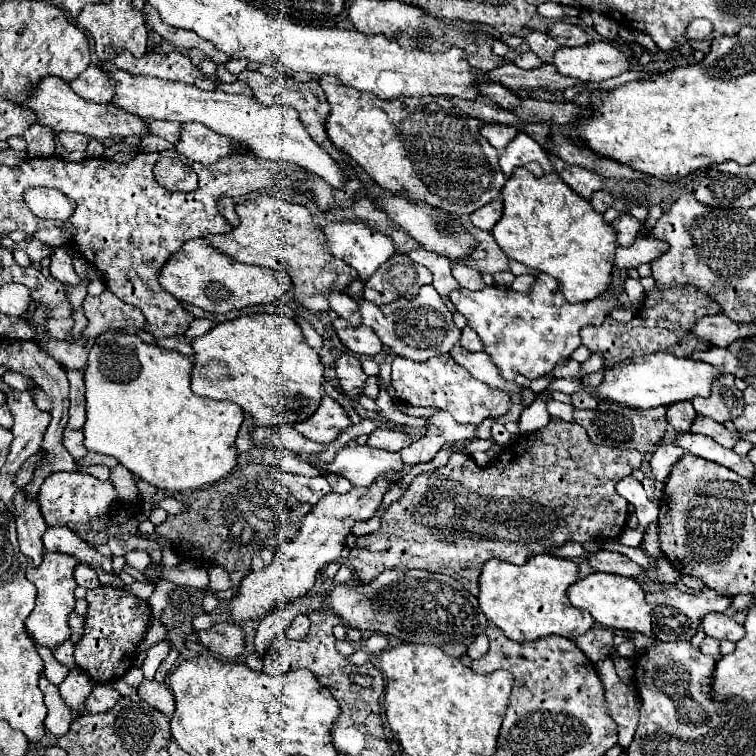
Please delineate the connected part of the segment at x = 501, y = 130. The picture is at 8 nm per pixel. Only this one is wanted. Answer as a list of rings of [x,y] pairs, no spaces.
[[[485,124],[481,134],[489,140],[489,144],[493,148],[503,152],[505,144],[509,144],[509,140],[513,140],[513,136],[517,136],[517,128],[505,126],[505,124]]]

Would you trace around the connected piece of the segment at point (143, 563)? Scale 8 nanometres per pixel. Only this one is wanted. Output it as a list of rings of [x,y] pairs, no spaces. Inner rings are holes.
[[[133,550],[133,552],[127,554],[127,564],[133,566],[133,568],[137,568],[137,570],[141,570],[141,572],[149,566],[149,562],[151,562],[151,558],[149,558],[145,552]]]

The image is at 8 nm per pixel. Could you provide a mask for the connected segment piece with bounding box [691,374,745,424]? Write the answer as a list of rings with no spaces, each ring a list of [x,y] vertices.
[[[721,374],[711,388],[711,396],[709,398],[697,398],[693,400],[693,408],[699,416],[707,416],[713,418],[717,422],[733,422],[737,416],[741,416],[743,408],[745,408],[745,400],[743,400],[743,392],[739,392],[733,384],[733,376],[731,374]]]

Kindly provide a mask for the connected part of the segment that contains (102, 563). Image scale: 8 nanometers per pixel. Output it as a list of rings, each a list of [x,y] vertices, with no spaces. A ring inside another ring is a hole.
[[[49,526],[43,534],[43,546],[47,552],[65,552],[75,556],[79,562],[85,562],[93,568],[101,568],[105,572],[113,572],[111,568],[111,558],[95,552],[93,546],[83,542],[73,530],[67,526]]]

